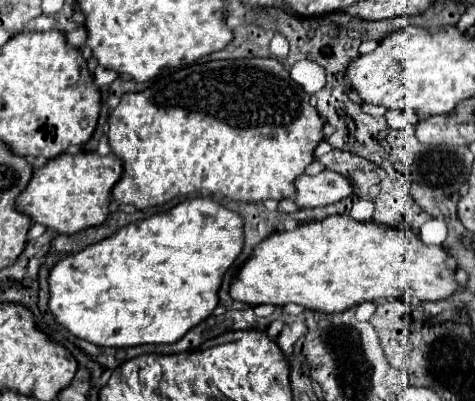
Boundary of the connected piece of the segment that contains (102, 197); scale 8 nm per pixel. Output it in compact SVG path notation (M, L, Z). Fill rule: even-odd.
M62 154L34 170L28 188L20 194L18 210L58 234L76 234L86 228L96 228L108 218L112 188L120 180L122 172L122 160L114 154Z

